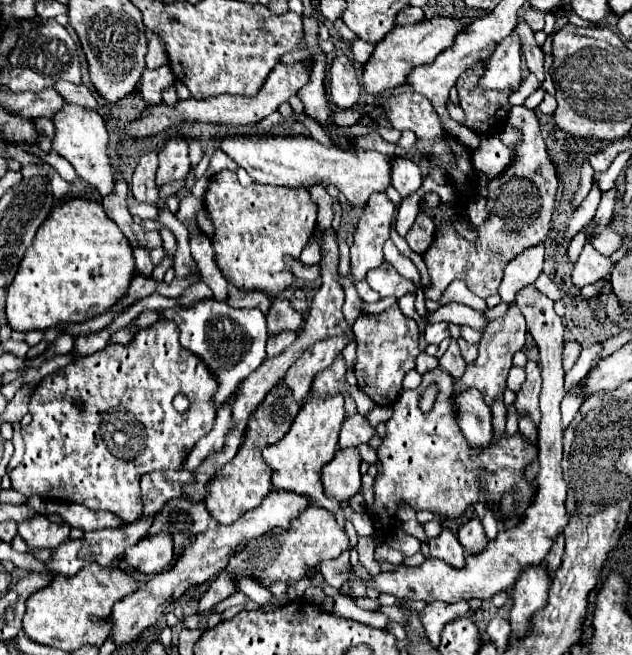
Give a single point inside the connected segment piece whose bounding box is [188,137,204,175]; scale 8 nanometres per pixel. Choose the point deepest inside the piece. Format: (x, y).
(196, 153)

